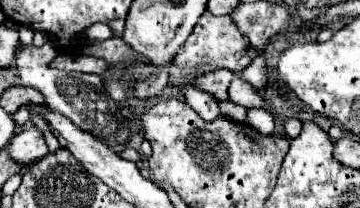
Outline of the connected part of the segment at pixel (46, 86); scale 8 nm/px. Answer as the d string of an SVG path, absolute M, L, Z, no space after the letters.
M45 42L43 46L21 46L17 54L17 72L21 78L23 86L33 86L43 92L45 96L45 106L61 112L67 116L71 122L75 122L79 128L95 134L97 138L113 138L117 132L119 124L119 108L113 102L113 98L103 90L105 82L99 74L83 74L83 72L65 72L65 70L55 70L49 66L49 62L57 56L57 50L53 44Z

